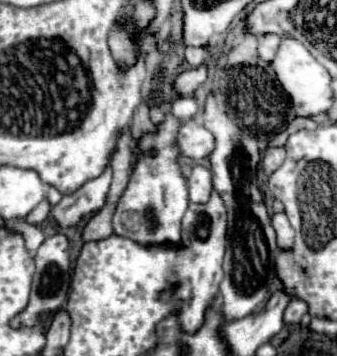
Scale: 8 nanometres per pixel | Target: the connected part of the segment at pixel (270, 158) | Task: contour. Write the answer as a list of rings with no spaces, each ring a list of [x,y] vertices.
[[[284,147],[268,148],[262,159],[262,169],[266,175],[271,175],[274,170],[278,169],[286,157]]]

